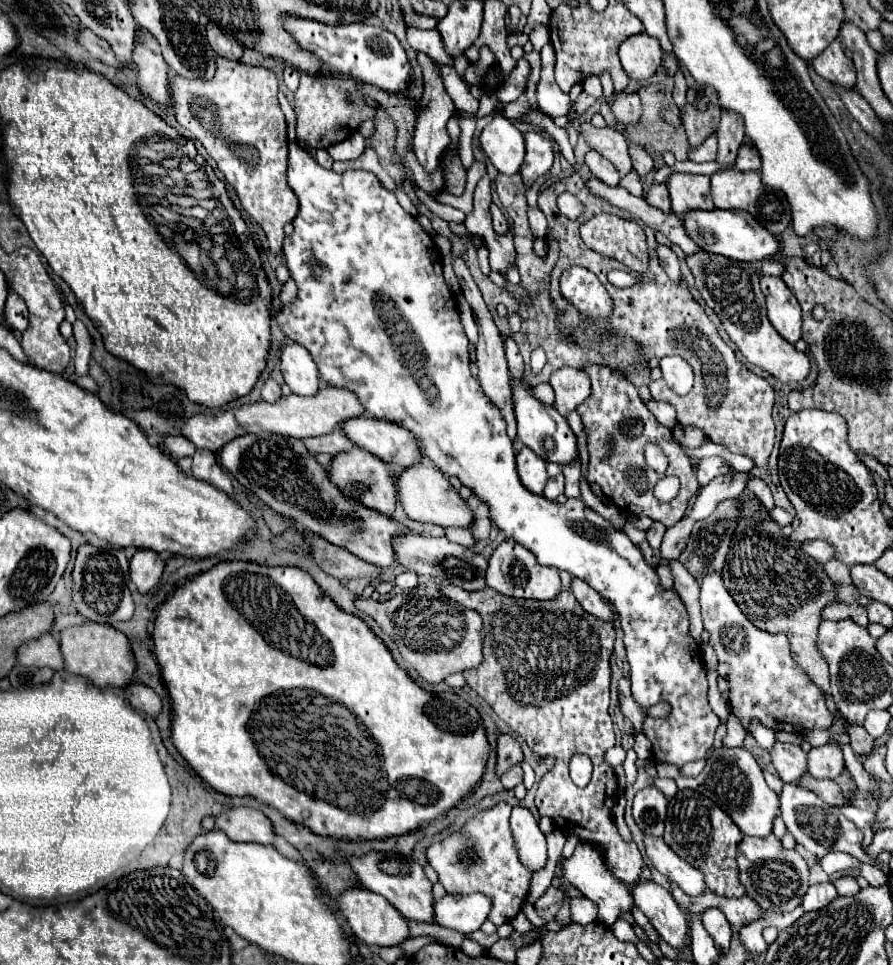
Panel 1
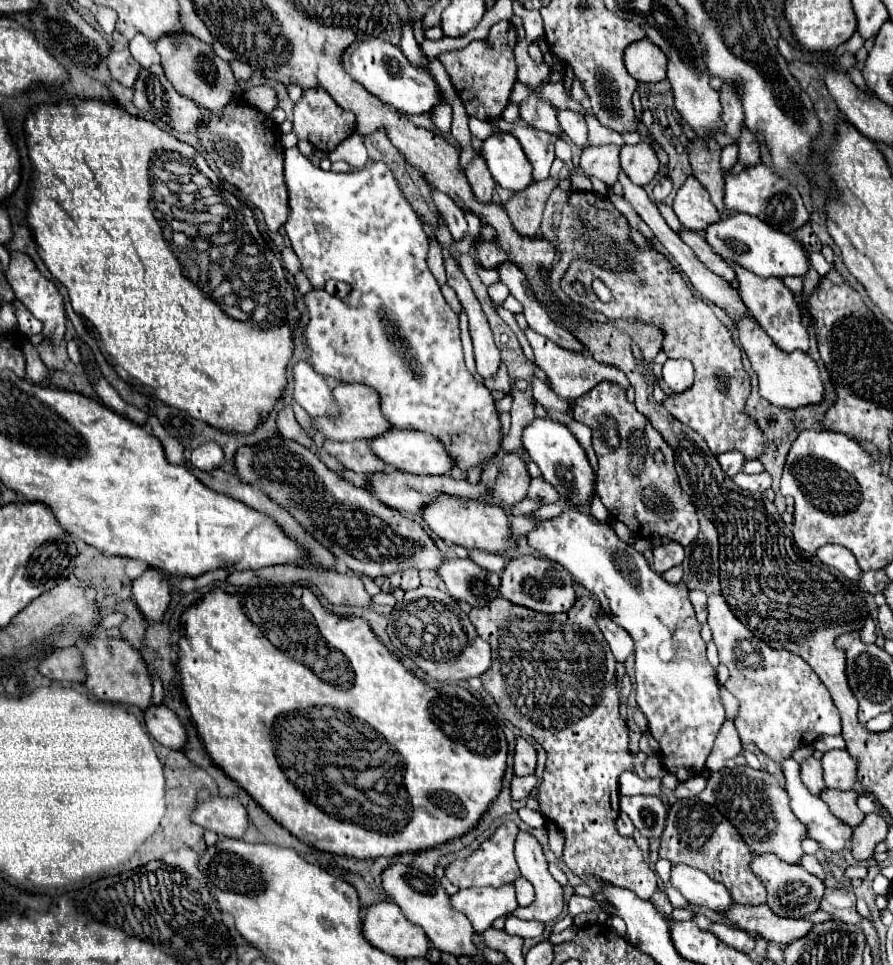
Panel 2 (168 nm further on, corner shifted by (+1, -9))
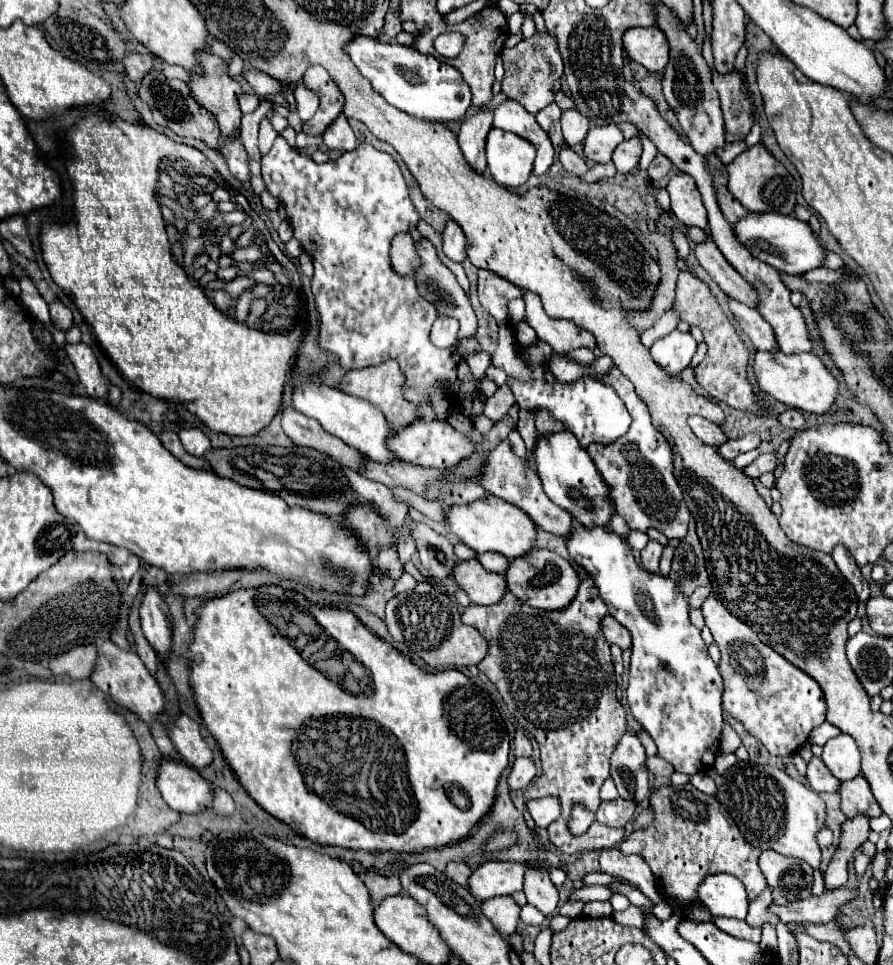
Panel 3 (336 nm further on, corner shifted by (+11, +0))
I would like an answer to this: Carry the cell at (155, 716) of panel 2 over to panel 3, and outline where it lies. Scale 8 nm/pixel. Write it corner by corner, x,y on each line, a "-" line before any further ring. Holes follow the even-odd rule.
179,715
177,719
173,719
169,725
169,739
179,751
179,755
195,769
203,769
213,763
213,751
203,741
199,725
191,717

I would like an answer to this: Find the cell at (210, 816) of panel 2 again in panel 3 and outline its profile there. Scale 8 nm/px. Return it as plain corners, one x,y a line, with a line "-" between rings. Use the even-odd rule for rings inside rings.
161,755
157,781
155,781
163,801
179,813
197,813
211,805
213,793
211,783
203,779
195,769
187,767
179,759

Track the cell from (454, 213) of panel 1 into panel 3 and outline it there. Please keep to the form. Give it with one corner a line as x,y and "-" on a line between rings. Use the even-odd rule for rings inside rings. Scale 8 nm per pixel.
479,269
479,301
497,319
507,319
507,303
511,299
523,297
523,291
493,271

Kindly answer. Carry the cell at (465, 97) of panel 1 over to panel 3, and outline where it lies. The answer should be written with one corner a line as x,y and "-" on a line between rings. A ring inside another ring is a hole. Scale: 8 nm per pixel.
505,99
495,109
493,127
517,133
517,135
529,139
537,147
537,159
535,159
533,175
543,175
551,167
553,157
555,157
553,143
551,143
549,135
539,127
537,119
533,115
529,115
529,111
525,111
521,107
521,103
517,103
513,99

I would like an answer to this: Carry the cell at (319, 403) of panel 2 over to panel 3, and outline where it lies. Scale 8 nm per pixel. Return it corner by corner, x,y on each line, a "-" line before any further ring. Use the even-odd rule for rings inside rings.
305,381
301,387
297,387
293,391
293,405
297,411
319,421
319,425
323,425
323,429
327,433
339,437
349,447
355,447
365,457
369,457
377,463
399,461
397,457
393,457
393,451
389,451
389,447
387,447
387,439
391,435
395,435
395,431
391,429
387,419
381,415
381,409
373,407
373,403
369,403
365,399
351,397
351,395
347,395
335,387
327,387
327,385
323,387
323,383

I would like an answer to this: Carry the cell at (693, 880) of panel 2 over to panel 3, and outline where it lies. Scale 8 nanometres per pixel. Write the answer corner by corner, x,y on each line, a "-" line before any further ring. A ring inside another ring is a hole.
709,875
699,887
699,901
717,917
747,917
747,891
733,875

